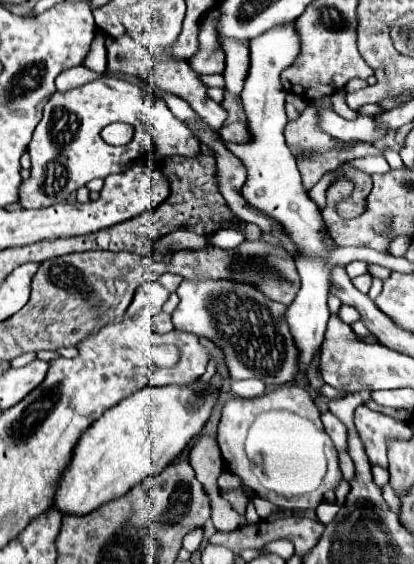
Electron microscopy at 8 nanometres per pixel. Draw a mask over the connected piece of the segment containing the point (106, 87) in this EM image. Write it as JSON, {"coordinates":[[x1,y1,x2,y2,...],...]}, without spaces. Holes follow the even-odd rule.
{"coordinates":[[105,76,85,86,55,92,45,104,43,118,27,146,31,154,31,176,19,186,21,208,43,208,65,202,71,192,93,178,107,178,135,164,161,168,167,156,193,156,199,150,195,134,181,124,165,100,151,90,143,90,125,80],[125,122,135,128,135,136,125,146,111,146,99,136,107,124]]}

